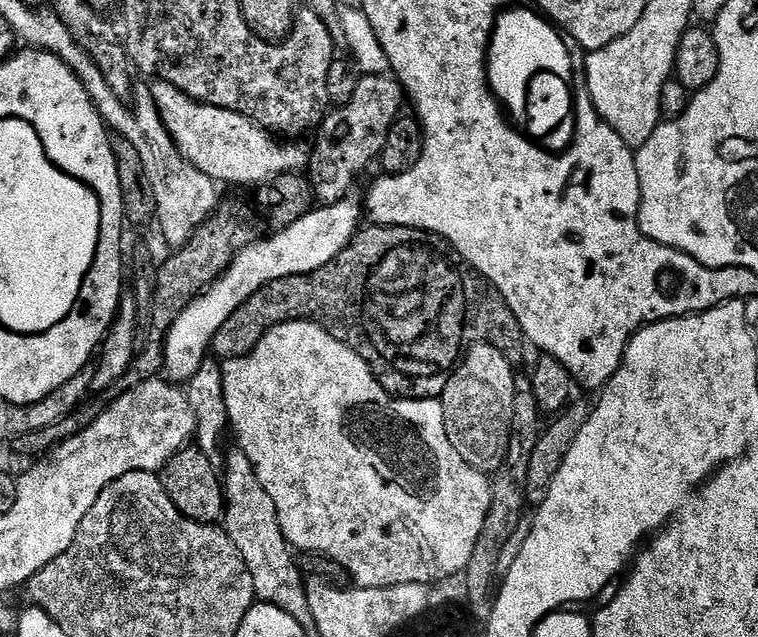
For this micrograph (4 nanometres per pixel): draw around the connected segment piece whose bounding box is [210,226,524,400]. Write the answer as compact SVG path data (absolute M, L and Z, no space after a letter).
M368 226L356 233L350 243L333 261L312 273L278 278L262 286L253 297L231 314L214 334L211 355L217 361L237 360L250 354L274 326L286 322L308 320L350 345L388 392L401 400L434 400L444 395L446 382L452 377L465 351L473 344L489 344L505 354L513 354L524 340L518 318L499 299L497 293L473 272L453 248L417 228Z

